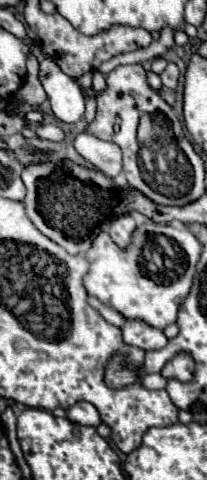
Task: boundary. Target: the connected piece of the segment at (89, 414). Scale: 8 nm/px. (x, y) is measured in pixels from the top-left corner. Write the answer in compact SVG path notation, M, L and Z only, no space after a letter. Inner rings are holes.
M77 402L75 406L71 406L67 410L67 418L73 424L81 424L81 426L99 426L101 424L97 408L89 402Z

